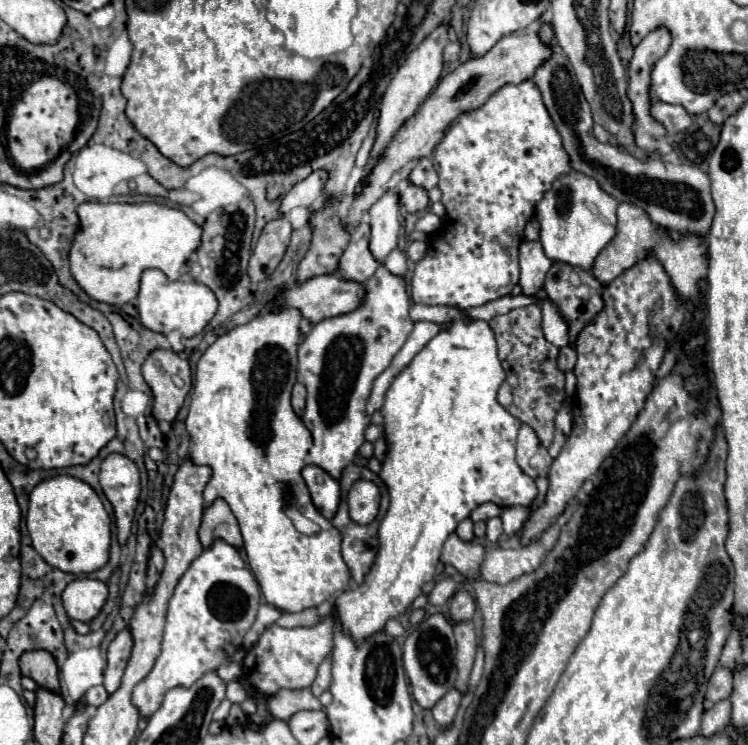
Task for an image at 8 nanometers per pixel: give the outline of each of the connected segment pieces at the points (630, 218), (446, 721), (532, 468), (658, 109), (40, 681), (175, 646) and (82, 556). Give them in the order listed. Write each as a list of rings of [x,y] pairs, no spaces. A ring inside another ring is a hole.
[[[620,204],[618,206],[618,224],[616,224],[616,238],[612,238],[612,242],[596,256],[596,262],[592,264],[590,274],[602,282],[608,284],[614,280],[614,276],[620,276],[622,270],[630,268],[632,264],[636,264],[638,260],[642,260],[646,254],[656,252],[658,260],[662,262],[662,266],[666,268],[674,288],[678,290],[678,294],[682,298],[688,298],[690,304],[694,306],[696,294],[698,294],[698,280],[706,278],[706,270],[708,270],[708,256],[706,256],[706,246],[702,244],[702,240],[698,236],[686,236],[682,240],[672,240],[672,236],[668,232],[664,232],[660,226],[656,226],[642,208],[632,206],[632,204]]]
[[[452,686],[452,690],[448,690],[448,694],[436,702],[436,706],[432,708],[432,714],[434,714],[434,720],[444,728],[444,726],[450,726],[454,716],[456,716],[456,710],[460,706],[460,700],[462,700],[462,692],[456,690],[456,686]]]
[[[522,424],[520,432],[518,432],[518,442],[516,442],[516,462],[518,466],[532,478],[538,478],[538,476],[546,476],[548,472],[548,466],[552,464],[552,458],[548,454],[548,450],[544,446],[540,446],[540,440],[536,436],[536,432]],[[534,456],[542,456],[546,460],[546,468],[540,468],[540,464],[532,464],[532,458]]]
[[[654,100],[652,102],[652,116],[666,126],[668,134],[682,132],[692,124],[692,114],[688,114],[684,110],[684,106],[680,106],[680,104],[668,104],[668,102]]]
[[[28,650],[20,656],[20,670],[24,676],[32,678],[38,686],[52,692],[60,692],[58,686],[58,664],[48,654],[48,650]]]
[[[216,540],[210,550],[204,550],[180,578],[174,596],[170,598],[166,630],[162,640],[162,654],[158,656],[152,672],[134,688],[132,704],[140,716],[148,718],[164,702],[164,694],[174,686],[192,686],[204,672],[218,668],[236,648],[242,646],[244,634],[256,620],[260,606],[260,588],[254,574],[244,564],[240,552]]]
[[[60,474],[42,480],[30,494],[26,526],[32,546],[54,568],[72,574],[90,574],[108,562],[110,516],[94,488],[80,478]]]

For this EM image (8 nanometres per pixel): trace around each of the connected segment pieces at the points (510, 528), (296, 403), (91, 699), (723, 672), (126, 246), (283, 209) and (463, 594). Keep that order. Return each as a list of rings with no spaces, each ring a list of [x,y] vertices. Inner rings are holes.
[[[526,506],[504,508],[500,518],[502,518],[502,524],[504,524],[504,534],[516,536],[522,530],[522,526],[526,524],[526,520],[530,518],[530,508],[526,508]]]
[[[296,382],[294,390],[292,390],[292,406],[294,406],[298,416],[304,414],[304,402],[306,402],[306,390],[304,390],[304,386],[300,382]]]
[[[94,686],[92,690],[88,690],[84,694],[84,702],[90,704],[90,706],[100,706],[108,700],[108,692],[104,690],[104,686]]]
[[[716,668],[708,682],[708,690],[704,696],[704,710],[710,710],[716,702],[728,698],[732,694],[732,674],[726,668]]]
[[[84,202],[78,206],[76,214],[78,214],[78,232],[70,250],[71,274],[90,298],[108,304],[132,302],[140,290],[140,274],[148,268],[160,266],[170,280],[178,280],[180,266],[184,266],[190,254],[198,250],[202,238],[200,226],[194,224],[182,210],[174,210],[160,202],[140,202],[140,204]],[[148,250],[156,250],[158,254],[144,254],[144,258],[136,258],[138,254]],[[160,258],[164,258],[166,262],[162,264]]]
[[[318,170],[314,174],[310,174],[306,180],[298,182],[284,198],[282,198],[282,204],[280,204],[280,214],[286,216],[292,208],[296,206],[304,206],[304,208],[310,208],[314,204],[314,200],[318,198],[318,190],[322,194],[322,188],[324,188],[324,182],[326,182],[326,172],[324,170]]]
[[[458,590],[452,598],[452,608],[450,608],[450,616],[454,622],[460,620],[470,620],[474,616],[476,610],[476,600],[472,598],[472,594],[468,590]]]

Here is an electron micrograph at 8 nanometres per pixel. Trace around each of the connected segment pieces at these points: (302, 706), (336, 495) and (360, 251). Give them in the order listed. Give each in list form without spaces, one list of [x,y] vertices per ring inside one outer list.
[[[310,688],[300,690],[278,690],[268,698],[268,708],[272,718],[276,720],[288,720],[298,710],[318,710],[322,704],[312,694]]]
[[[304,466],[302,476],[304,476],[306,484],[308,484],[312,502],[318,508],[318,512],[324,518],[332,520],[334,514],[336,514],[336,506],[340,502],[340,486],[338,486],[338,482],[318,466]]]
[[[362,220],[358,226],[350,230],[350,244],[340,258],[336,276],[348,282],[364,284],[374,274],[374,270],[380,264],[374,260],[374,256],[368,250],[368,236],[370,236],[370,224],[366,220]]]

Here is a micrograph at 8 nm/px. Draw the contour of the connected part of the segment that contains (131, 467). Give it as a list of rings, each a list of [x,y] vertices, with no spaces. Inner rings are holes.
[[[124,454],[106,456],[100,466],[100,486],[114,508],[118,542],[120,546],[126,546],[140,496],[138,466]]]

